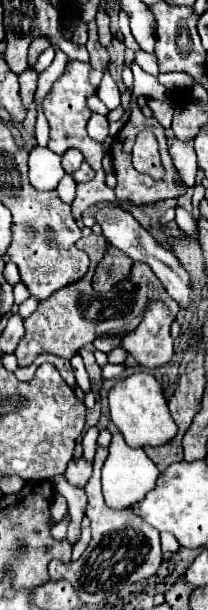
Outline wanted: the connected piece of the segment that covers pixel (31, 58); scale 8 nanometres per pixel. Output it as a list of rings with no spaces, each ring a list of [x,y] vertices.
[[[38,38],[38,40],[34,40],[34,42],[30,44],[30,52],[28,52],[28,68],[34,68],[38,56],[40,56],[48,46],[50,46],[50,42],[48,42],[46,38]]]

